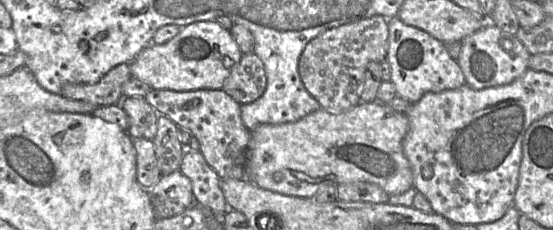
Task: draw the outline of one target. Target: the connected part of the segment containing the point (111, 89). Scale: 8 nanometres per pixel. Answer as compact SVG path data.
M123 63L111 69L96 84L72 84L63 86L63 97L89 102L97 107L121 103L122 85L132 78L130 64Z

